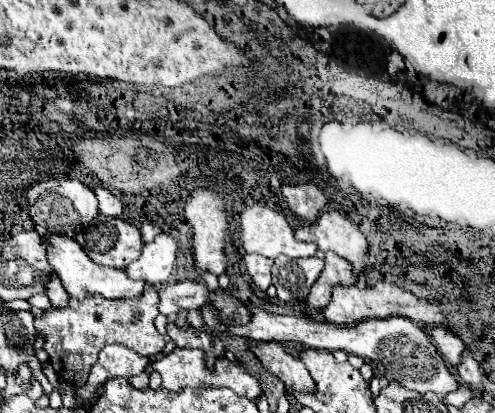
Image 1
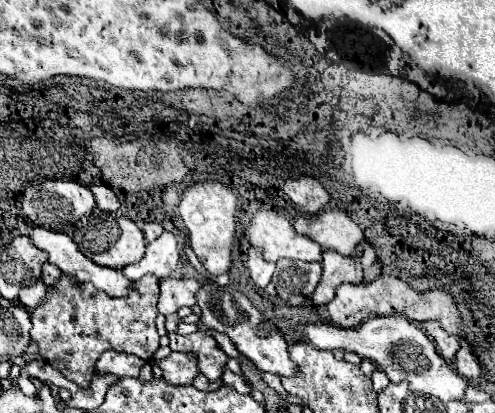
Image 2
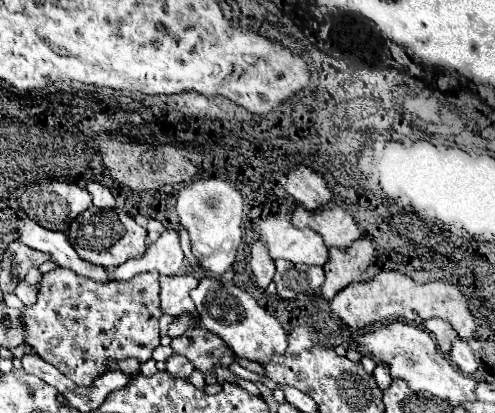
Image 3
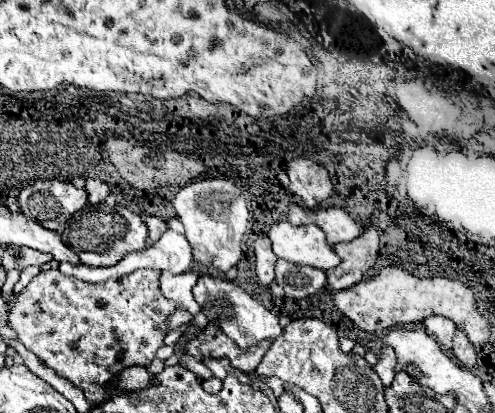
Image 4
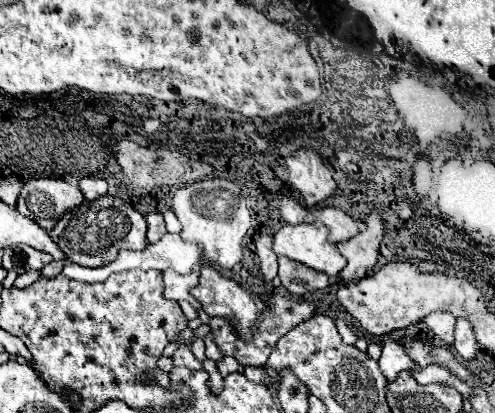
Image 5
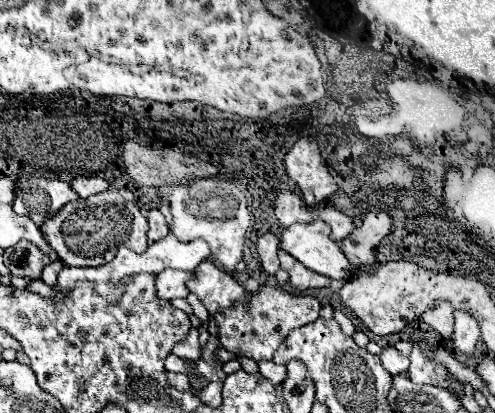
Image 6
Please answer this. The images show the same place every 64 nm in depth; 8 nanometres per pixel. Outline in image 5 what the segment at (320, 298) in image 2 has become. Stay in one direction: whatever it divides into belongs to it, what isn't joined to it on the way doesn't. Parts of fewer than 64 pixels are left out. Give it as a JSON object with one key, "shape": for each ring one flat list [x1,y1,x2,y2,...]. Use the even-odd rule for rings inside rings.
{"shape":[[370,214,366,218,366,230,356,234,348,242,336,244,340,254,348,260,348,266,338,276,338,284,362,280,368,274,368,270,374,268,380,254,378,248,382,242,382,232,384,232,384,226,382,226,380,216]]}

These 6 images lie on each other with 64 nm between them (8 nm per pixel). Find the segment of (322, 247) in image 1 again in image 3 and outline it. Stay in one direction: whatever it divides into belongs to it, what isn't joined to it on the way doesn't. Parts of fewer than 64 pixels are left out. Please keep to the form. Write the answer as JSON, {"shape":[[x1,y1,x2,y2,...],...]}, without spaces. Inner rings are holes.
{"shape":[[298,206,292,214,292,224,296,228,312,228,314,232,318,232,328,248,344,250,348,248,348,244,362,236,352,216,342,208,324,208,310,212]]}

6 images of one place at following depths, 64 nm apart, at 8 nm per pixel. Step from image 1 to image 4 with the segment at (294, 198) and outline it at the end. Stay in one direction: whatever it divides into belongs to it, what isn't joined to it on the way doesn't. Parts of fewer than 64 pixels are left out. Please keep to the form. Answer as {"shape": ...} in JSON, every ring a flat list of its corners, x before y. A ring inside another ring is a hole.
{"shape":[[296,158,288,164,288,178,290,178,290,192,300,196,308,208,316,208,322,200,326,200,332,192,332,182,324,166]]}

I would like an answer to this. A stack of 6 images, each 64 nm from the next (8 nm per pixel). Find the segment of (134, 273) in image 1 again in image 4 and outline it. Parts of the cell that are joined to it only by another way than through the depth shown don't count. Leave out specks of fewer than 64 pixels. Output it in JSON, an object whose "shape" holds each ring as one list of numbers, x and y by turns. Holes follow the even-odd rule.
{"shape":[[166,230,166,232,160,236,158,242,154,242,152,246,148,246,148,248,144,248,144,250,140,250,140,252,130,252,130,254,126,254,116,266,110,266,110,268,76,266,76,268,74,268,74,266,70,266,70,264,60,264,60,270,62,270,64,274,76,276,76,278,86,280,86,282,104,282,104,280,108,280,108,278,122,278,122,276,126,276,128,272,136,272,136,270,140,270,140,268,168,270,168,272,172,272,172,274,182,274,182,272,186,272,186,270,190,268,192,262,194,262,194,260,192,260,192,248,190,248,188,240,186,240,182,234,174,232,174,230]]}

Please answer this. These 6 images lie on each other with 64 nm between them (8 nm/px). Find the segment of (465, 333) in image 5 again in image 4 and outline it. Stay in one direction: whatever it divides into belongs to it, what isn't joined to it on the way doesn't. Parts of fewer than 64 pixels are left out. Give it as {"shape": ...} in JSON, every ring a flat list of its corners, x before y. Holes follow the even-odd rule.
{"shape":[[456,330,456,336,454,336,454,346,452,346,452,354,454,358,468,370,472,370,476,366,476,352,474,352,474,346,468,342,466,334,462,330]]}

